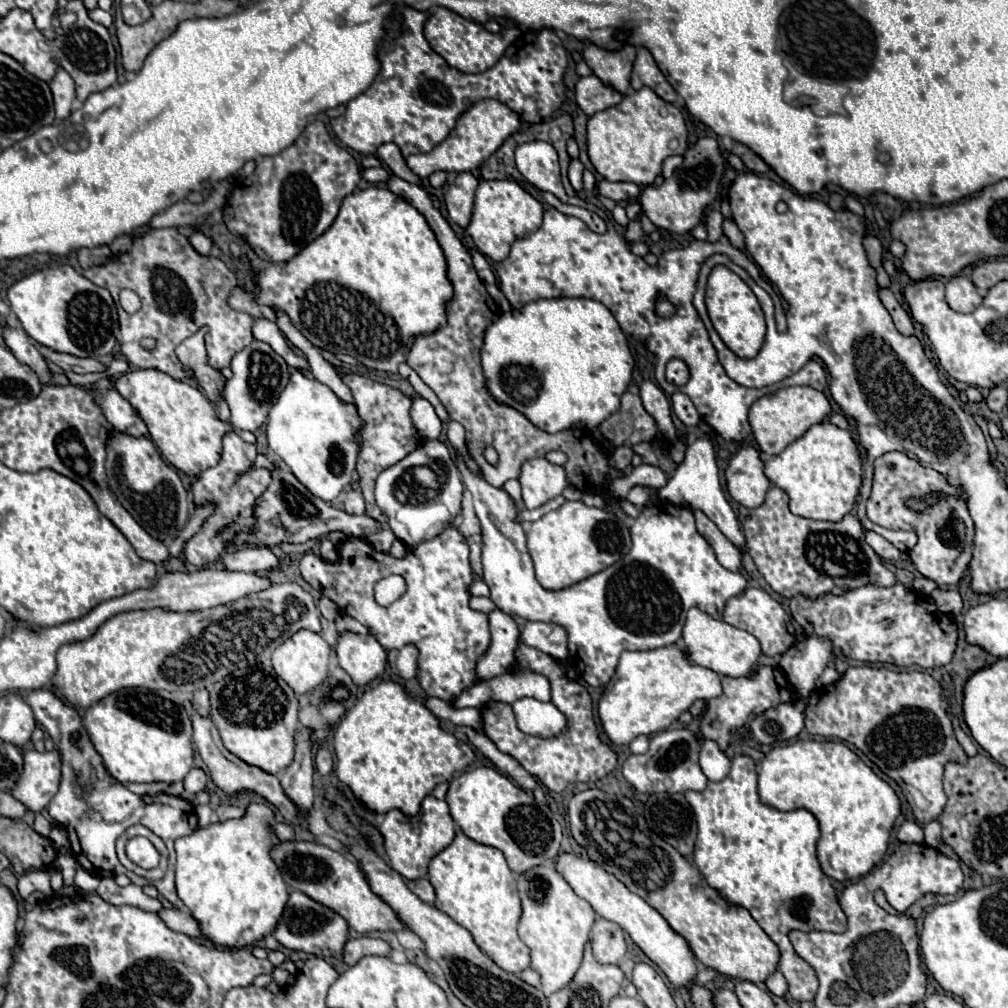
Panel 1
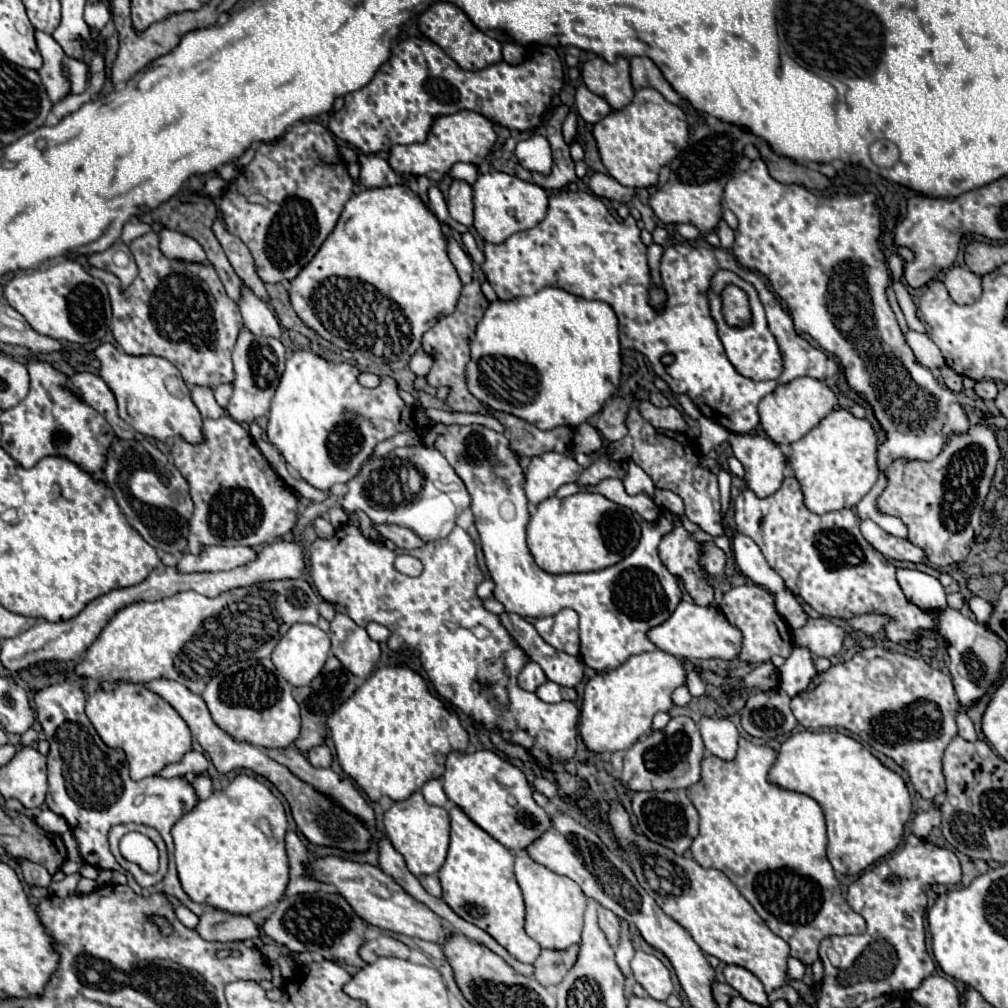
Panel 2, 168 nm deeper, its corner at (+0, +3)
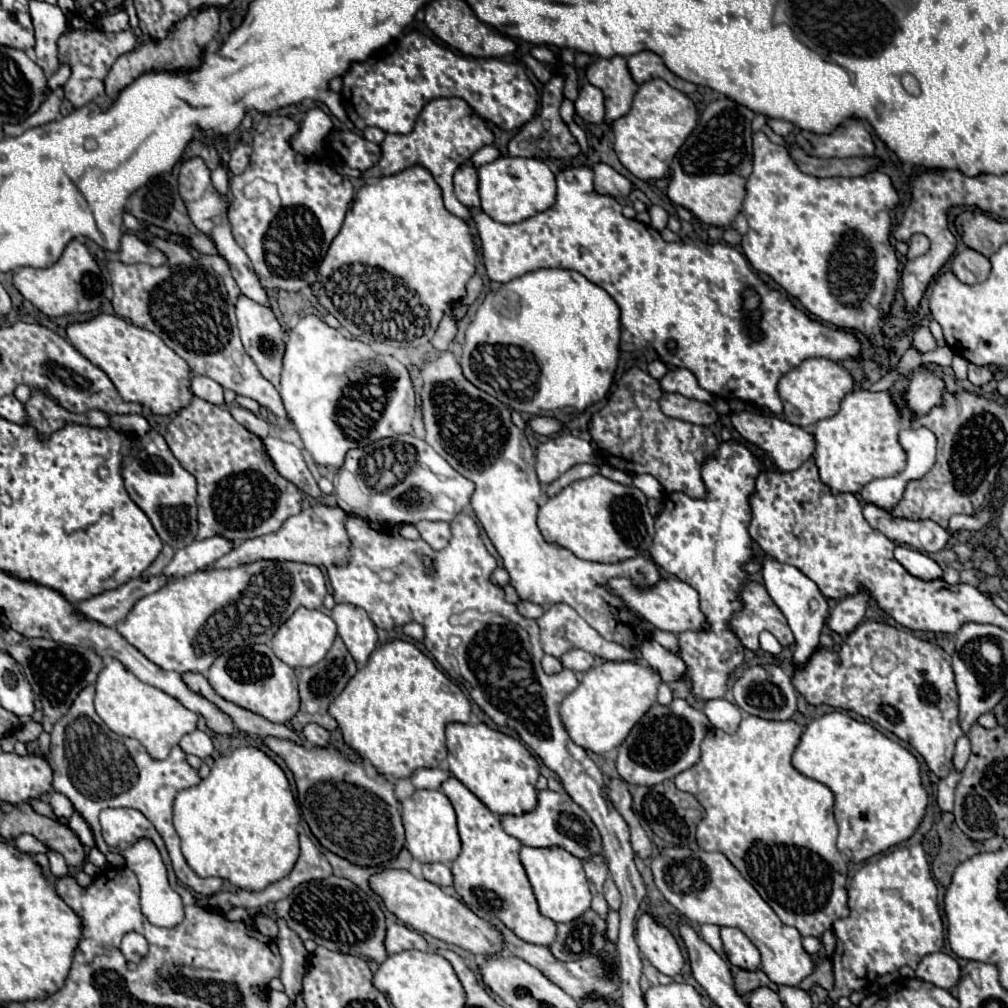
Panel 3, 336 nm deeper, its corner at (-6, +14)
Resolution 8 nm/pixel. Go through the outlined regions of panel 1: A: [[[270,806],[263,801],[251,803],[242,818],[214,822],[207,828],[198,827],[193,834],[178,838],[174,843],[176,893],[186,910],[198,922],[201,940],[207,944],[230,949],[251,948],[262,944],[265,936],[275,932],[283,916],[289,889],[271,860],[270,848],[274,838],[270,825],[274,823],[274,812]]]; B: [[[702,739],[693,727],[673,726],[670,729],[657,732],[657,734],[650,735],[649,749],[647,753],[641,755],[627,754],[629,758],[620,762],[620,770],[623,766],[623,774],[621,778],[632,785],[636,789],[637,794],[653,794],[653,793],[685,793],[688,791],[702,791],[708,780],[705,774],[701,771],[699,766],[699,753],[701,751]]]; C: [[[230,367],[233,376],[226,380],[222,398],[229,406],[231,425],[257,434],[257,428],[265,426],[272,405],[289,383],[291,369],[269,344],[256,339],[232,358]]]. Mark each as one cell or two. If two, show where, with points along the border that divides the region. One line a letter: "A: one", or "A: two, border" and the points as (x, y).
A: one
B: one
C: one

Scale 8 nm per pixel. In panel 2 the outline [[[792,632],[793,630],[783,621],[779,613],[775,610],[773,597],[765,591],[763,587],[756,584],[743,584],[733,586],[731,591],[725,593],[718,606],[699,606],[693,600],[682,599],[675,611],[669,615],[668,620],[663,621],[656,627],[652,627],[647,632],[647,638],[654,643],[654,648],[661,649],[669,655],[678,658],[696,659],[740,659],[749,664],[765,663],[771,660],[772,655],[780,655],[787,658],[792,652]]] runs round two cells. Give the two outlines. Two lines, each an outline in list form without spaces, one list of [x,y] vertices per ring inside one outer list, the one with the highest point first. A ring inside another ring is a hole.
[[[760,585],[733,586],[731,591],[723,595],[718,608],[723,612],[730,625],[737,627],[741,633],[742,642],[738,655],[740,661],[756,665],[771,660],[772,655],[787,658],[792,652],[793,630],[775,610],[773,597]]]
[[[684,598],[678,603],[668,620],[649,629],[647,638],[654,643],[656,649],[661,649],[678,658],[692,660],[733,660],[738,658],[742,642],[739,629],[730,625],[718,606],[699,606],[688,598]]]

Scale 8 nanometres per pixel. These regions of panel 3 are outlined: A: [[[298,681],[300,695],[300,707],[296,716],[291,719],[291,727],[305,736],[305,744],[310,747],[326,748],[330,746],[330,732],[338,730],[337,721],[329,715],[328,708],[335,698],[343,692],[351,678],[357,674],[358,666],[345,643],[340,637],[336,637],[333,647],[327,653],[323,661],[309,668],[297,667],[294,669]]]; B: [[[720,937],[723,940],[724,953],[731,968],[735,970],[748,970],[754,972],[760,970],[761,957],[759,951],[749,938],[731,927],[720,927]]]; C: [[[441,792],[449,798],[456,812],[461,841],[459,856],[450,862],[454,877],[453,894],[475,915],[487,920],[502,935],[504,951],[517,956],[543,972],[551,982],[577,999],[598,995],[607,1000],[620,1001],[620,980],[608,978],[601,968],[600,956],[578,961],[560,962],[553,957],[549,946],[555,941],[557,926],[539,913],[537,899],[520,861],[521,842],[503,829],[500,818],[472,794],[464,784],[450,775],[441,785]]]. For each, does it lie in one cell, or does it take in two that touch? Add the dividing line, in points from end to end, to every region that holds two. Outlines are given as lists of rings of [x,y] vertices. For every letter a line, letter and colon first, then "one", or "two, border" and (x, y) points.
A: two, border (301, 733), (309, 723), (321, 725), (329, 733)
B: one
C: two, border (464, 903), (476, 905), (493, 915), (525, 941), (548, 947)

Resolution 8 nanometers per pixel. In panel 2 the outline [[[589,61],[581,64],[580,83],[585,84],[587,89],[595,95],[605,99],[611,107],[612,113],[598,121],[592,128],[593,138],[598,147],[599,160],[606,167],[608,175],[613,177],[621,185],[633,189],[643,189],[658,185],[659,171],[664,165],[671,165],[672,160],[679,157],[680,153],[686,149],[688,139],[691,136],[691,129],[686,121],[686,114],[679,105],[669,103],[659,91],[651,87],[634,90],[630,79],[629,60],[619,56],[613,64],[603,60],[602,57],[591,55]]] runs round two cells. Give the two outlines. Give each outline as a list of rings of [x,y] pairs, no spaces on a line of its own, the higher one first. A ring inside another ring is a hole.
[[[591,55],[588,58],[591,59],[587,63],[583,61],[579,67],[581,70],[580,83],[585,84],[591,93],[595,93],[595,95],[605,99],[609,103],[612,112],[621,110],[629,105],[634,98],[635,92],[630,79],[629,60],[626,57],[619,56],[613,64],[609,64],[602,57]]]
[[[645,87],[634,92],[634,98],[623,109],[609,113],[592,128],[593,138],[598,147],[599,160],[606,167],[608,175],[621,185],[633,189],[643,189],[658,185],[659,171],[664,165],[671,165],[672,160],[679,157],[686,149],[691,129],[686,121],[686,114],[679,105],[669,103],[659,91]]]

